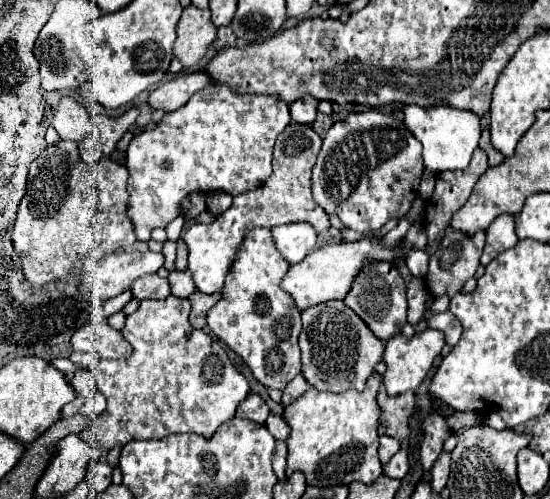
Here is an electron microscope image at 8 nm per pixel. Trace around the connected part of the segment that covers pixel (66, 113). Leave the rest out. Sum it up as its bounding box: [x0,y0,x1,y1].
[52,96,94,142]

